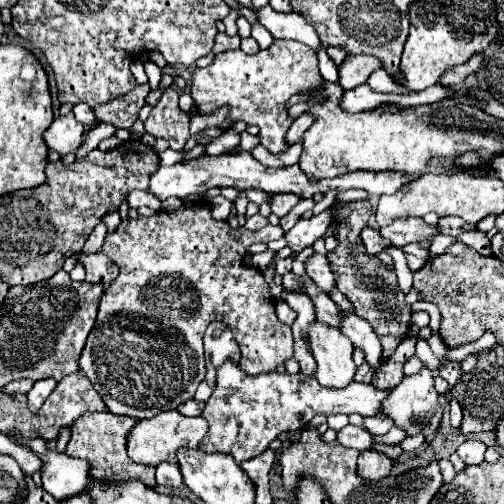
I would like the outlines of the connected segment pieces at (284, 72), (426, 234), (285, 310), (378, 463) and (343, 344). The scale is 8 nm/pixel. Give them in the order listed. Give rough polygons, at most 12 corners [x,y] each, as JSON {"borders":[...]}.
{"borders":[[[276,39],[218,53],[192,73],[204,115],[258,125],[272,153],[288,149],[286,101],[316,87],[316,51]],[[418,217],[394,221],[380,235],[396,247],[428,241],[438,235],[438,225]],[[286,303],[276,305],[276,315],[284,325],[292,325],[296,313]],[[366,449],[358,457],[358,475],[368,481],[390,475],[394,459]],[[320,321],[308,339],[318,383],[334,389],[356,375],[354,347],[340,329]]]}

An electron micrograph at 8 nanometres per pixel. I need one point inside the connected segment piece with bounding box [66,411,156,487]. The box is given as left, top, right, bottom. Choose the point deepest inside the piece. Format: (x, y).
(100, 438)

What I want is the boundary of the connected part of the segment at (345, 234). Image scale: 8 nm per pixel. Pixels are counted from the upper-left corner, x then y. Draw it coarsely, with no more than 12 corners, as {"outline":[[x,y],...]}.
{"outline":[[368,201],[340,203],[328,253],[336,287],[388,359],[410,327],[396,273],[366,255]]}

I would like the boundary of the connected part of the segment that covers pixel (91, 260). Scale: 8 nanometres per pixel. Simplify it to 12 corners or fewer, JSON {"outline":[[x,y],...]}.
{"outline":[[104,253],[80,255],[88,283],[110,285],[118,267]]}

